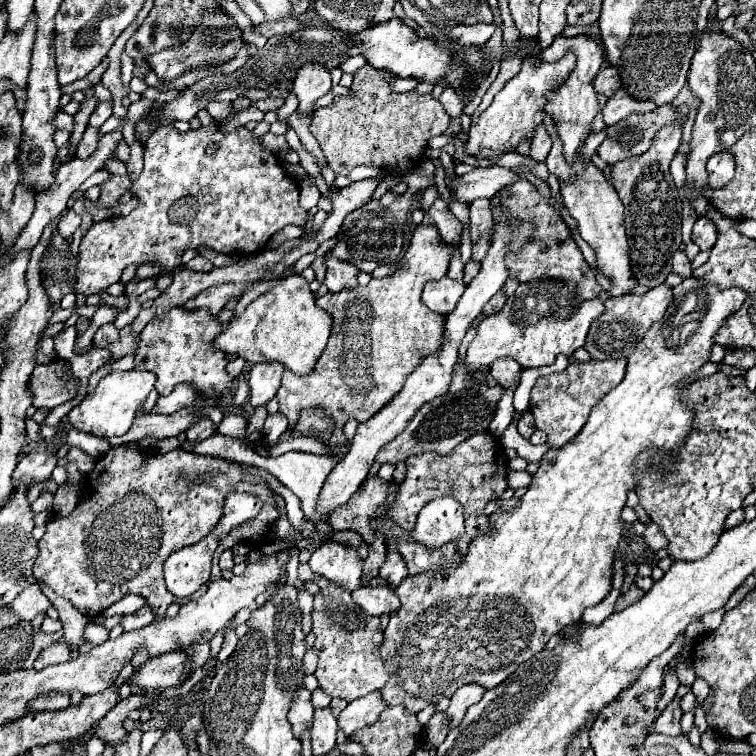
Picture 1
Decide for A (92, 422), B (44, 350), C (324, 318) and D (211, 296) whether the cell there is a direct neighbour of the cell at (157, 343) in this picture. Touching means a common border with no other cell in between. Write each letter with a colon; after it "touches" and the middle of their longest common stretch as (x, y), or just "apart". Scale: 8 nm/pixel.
A: touches (149, 371)
B: apart
C: touches (219, 348)
D: touches (199, 310)

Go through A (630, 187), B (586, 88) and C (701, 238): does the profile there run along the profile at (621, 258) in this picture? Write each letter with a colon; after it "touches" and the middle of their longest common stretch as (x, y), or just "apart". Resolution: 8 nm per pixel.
A: touches (624, 230)
B: touches (562, 142)
C: apart

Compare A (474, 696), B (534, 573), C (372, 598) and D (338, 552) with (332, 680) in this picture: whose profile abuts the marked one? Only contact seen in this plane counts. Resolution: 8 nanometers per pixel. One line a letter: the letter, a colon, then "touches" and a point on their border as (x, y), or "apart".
A: apart
B: touches (383, 662)
C: touches (361, 607)
D: touches (340, 588)

